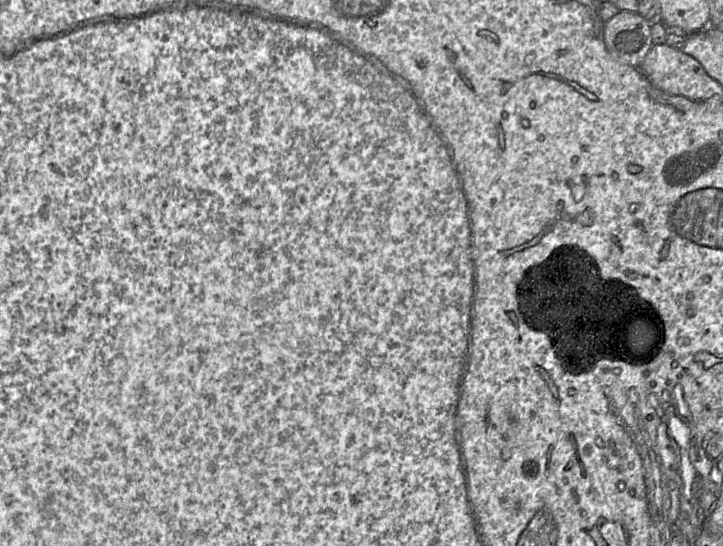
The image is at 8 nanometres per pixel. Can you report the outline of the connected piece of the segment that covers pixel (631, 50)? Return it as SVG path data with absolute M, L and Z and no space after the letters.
M620 11L604 24L604 42L616 60L639 67L653 46L652 23L638 12Z

